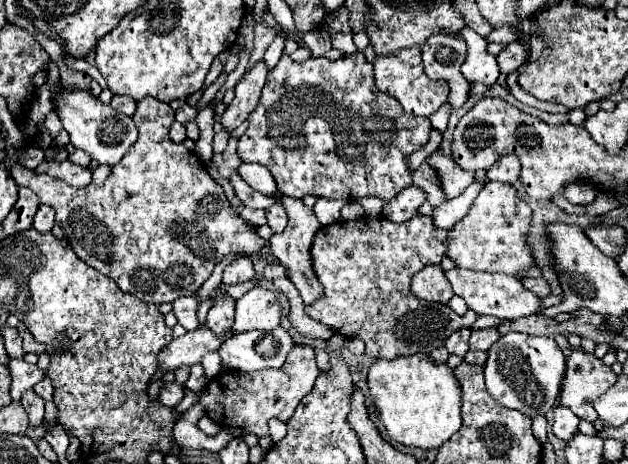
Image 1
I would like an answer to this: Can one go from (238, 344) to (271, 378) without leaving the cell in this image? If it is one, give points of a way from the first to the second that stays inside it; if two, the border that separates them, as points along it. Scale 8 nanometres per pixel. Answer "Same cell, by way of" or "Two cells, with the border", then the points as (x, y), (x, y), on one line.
Two cells, with the border (230, 370), (250, 373), (265, 369), (281, 369), (295, 345)

